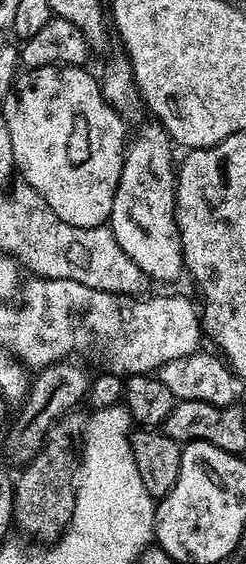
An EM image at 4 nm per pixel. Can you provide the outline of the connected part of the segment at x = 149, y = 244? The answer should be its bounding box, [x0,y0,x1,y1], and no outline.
[108,124,184,282]

